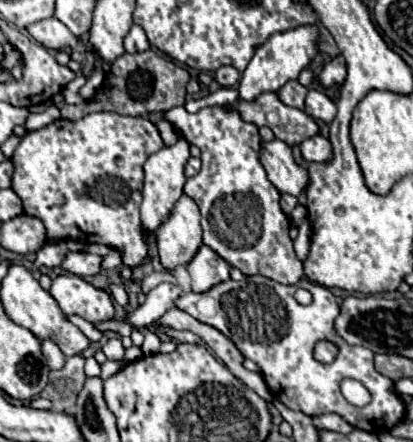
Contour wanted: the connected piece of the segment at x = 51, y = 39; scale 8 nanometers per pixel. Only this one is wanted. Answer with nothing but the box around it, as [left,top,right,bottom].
[28,17,78,51]

